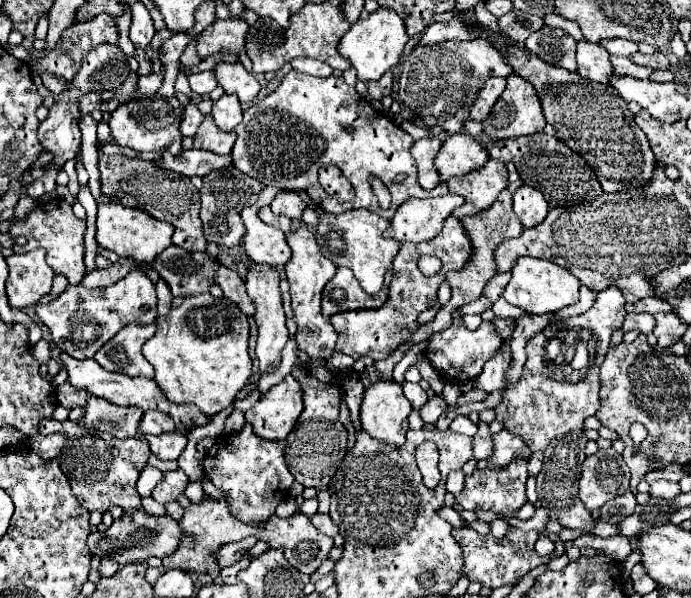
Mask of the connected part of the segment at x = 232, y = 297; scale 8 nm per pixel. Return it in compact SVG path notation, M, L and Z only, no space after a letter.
M220 265L214 273L214 281L216 285L220 285L220 289L224 291L224 297L232 303L236 303L244 315L252 317L252 301L248 299L248 293L246 293L246 285L244 281L240 279L240 275L224 265Z

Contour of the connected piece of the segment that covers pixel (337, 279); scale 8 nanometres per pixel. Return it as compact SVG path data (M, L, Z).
M338 267L336 275L326 283L322 291L322 315L328 319L336 313L344 313L352 309L376 309L384 305L388 297L390 279L392 279L392 273L388 271L384 279L384 287L376 295L368 295L360 287L354 273L348 271L348 267Z

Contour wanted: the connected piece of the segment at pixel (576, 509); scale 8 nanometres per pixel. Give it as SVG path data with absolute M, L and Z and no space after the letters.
M570 431L568 435L554 439L544 451L544 465L536 479L538 479L538 499L540 499L540 505L546 509L548 517L558 521L566 529L578 529L590 535L594 531L596 519L590 515L590 511L584 507L584 503L578 497L578 479L580 479L584 457L586 457L584 455L586 441L588 439L584 431Z

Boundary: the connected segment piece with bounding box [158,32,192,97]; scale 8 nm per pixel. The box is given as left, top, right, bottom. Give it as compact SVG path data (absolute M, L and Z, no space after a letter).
M178 32L172 35L170 39L166 39L162 45L160 45L160 61L164 63L166 67L166 75L164 75L164 83L162 87L158 89L158 95L162 97L172 97L176 91L174 91L174 81L178 77L178 59L182 55L182 51L186 48L192 39L184 32Z

